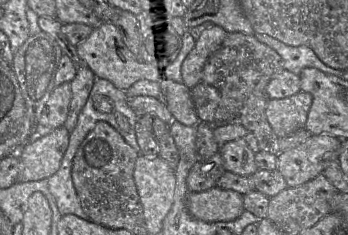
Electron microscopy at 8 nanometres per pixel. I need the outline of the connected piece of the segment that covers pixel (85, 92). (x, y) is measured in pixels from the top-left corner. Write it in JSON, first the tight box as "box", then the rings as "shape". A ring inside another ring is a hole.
{"box":[64,64,96,133],"shape":[[[85,64],[77,66],[76,76],[69,82],[72,96],[68,117],[64,124],[69,133],[76,127],[78,116],[89,99],[95,79],[96,75]]]}

